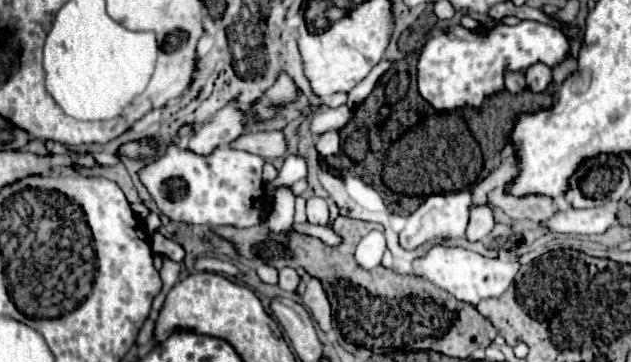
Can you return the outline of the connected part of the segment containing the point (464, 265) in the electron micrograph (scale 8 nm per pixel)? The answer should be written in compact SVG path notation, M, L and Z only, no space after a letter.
M438 244L424 258L416 260L414 264L420 268L422 276L428 278L432 284L450 292L458 300L476 306L484 298L502 296L506 292L506 288L510 286L510 282L514 280L520 264L512 252L508 252L508 254L510 254L508 260L504 260L502 256L500 258L484 258L484 256L464 250L464 248L450 248L450 246Z

